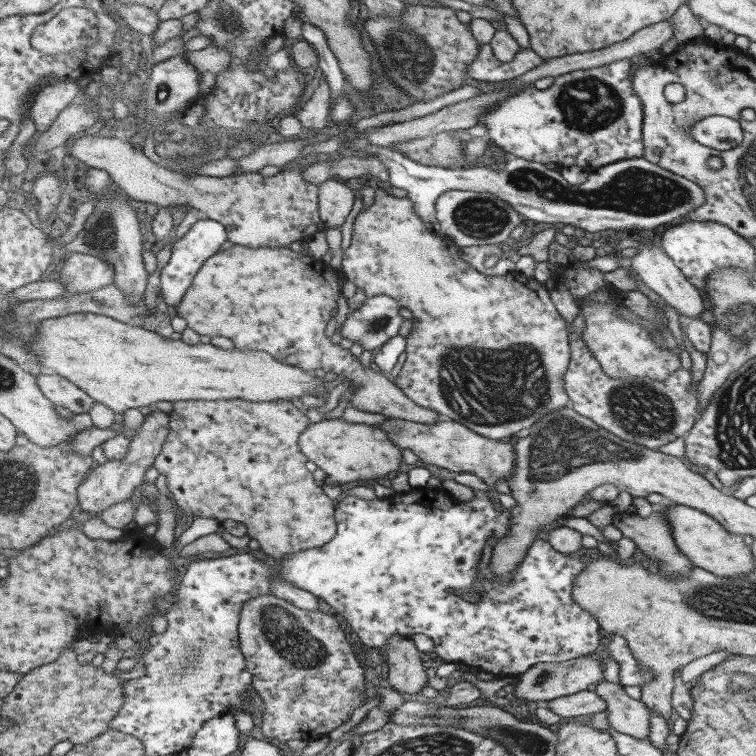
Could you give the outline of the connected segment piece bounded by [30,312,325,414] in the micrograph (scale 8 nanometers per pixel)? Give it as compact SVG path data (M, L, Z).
M88 312L71 313L65 316L42 320L38 324L38 337L30 346L32 352L37 352L41 365L45 370L55 372L74 382L97 403L109 406L117 414L129 408L149 406L153 402L163 400L175 403L181 400L221 400L244 398L250 401L265 402L277 399L300 398L305 394L323 394L325 382L317 379L313 372L277 361L271 354L261 352L233 351L215 346L204 340L193 346L182 339L172 340L157 332L143 327L131 327L110 316Z

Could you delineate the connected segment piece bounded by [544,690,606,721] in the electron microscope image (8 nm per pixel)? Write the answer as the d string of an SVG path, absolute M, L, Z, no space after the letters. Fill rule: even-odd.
M589 690L549 701L544 705L557 715L563 716L565 721L579 717L588 718L590 715L602 712L606 706L603 698L597 697L597 693L589 692Z

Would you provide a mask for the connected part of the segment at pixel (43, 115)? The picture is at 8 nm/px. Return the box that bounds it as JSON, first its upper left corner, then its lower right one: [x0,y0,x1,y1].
[32,81,81,133]

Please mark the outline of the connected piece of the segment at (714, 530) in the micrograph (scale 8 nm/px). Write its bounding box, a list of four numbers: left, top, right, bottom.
[664,503,754,577]

